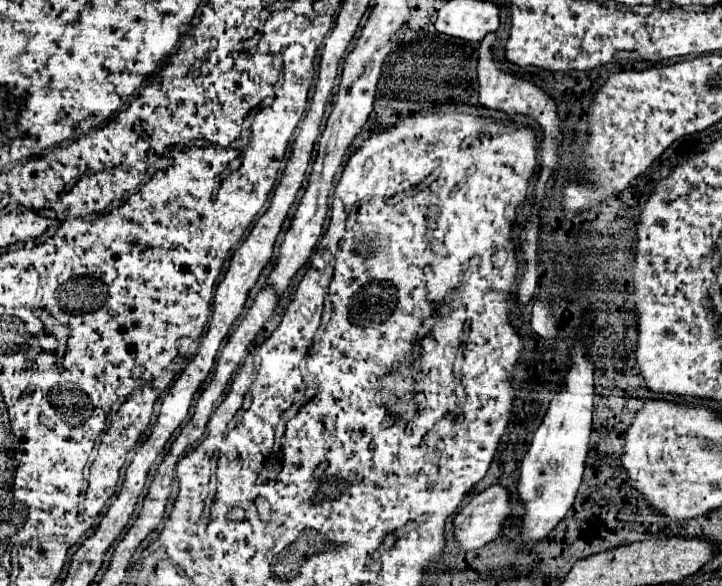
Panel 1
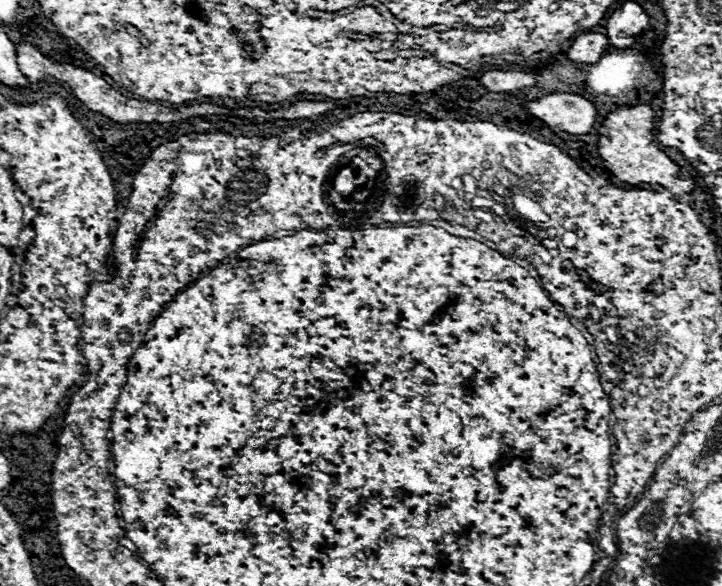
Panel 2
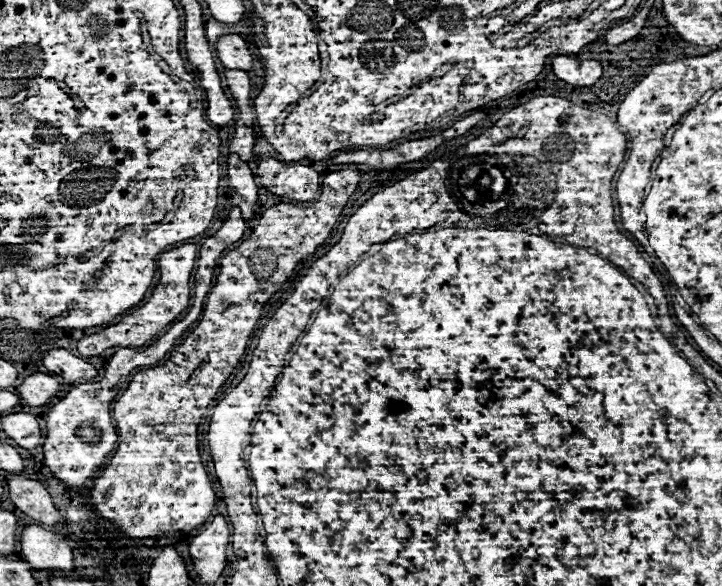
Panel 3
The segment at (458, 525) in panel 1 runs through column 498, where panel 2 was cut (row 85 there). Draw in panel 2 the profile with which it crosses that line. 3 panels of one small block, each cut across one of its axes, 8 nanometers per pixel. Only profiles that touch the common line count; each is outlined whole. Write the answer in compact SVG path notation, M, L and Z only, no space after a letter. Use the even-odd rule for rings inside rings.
M488 70L480 76L480 82L490 92L514 92L520 88L536 86L536 80L528 72L516 72L516 70Z

